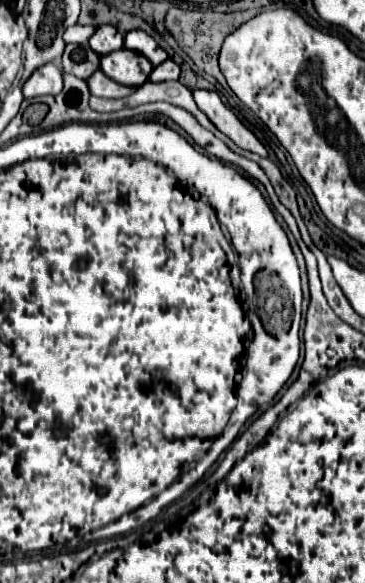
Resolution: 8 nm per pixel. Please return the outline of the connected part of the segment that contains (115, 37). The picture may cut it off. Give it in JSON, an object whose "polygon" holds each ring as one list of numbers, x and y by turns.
{"polygon":[[101,25,91,37,91,49,99,55,107,55,123,47,123,35,113,25]]}

